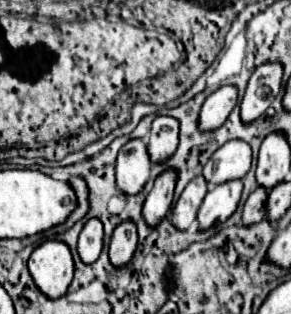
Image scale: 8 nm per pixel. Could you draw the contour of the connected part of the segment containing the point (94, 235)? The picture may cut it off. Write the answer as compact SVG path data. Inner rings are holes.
M90 218L78 238L78 254L82 258L82 262L90 264L94 260L98 260L100 252L102 252L102 240L104 240L104 228L102 222L98 218Z

